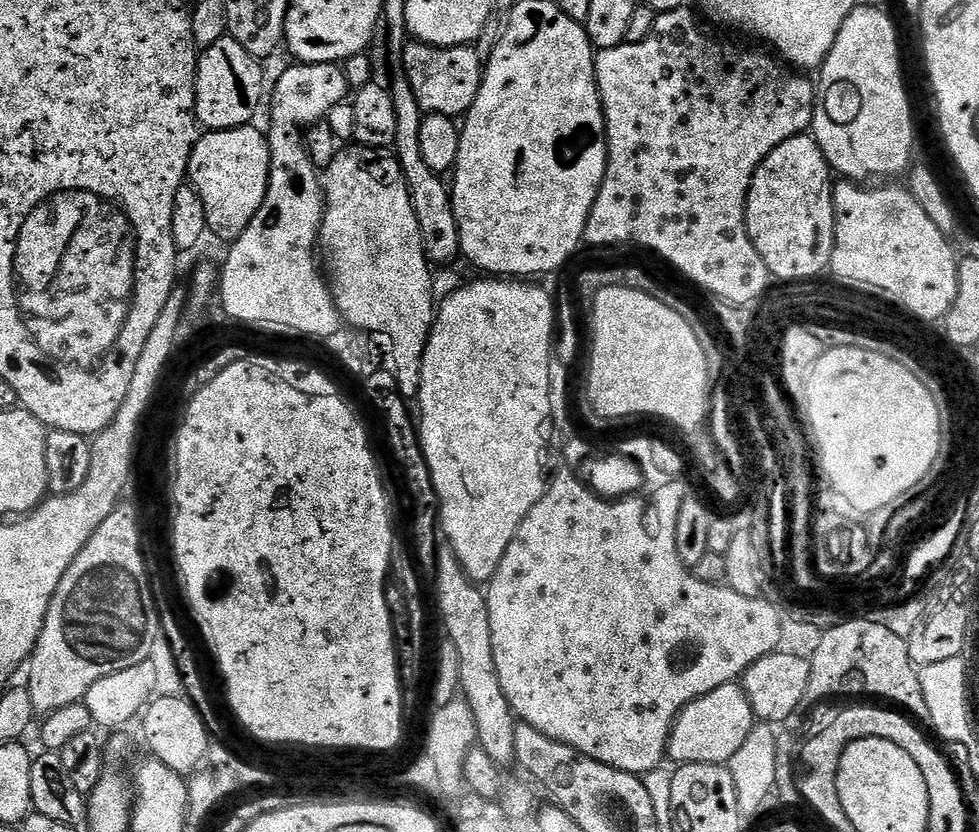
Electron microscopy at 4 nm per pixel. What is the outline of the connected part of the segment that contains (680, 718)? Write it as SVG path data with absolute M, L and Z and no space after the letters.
M739 683L718 686L718 690L710 690L710 694L698 697L676 715L672 732L668 736L667 759L676 760L677 765L727 765L728 760L734 758L734 753L742 747L742 742L750 738L750 730L757 723L750 706L750 698Z

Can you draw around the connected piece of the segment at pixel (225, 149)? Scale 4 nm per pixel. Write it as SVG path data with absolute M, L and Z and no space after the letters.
M256 126L227 128L221 132L205 131L192 146L187 179L198 190L202 206L206 206L208 232L231 242L250 226L258 206L266 198L270 178L270 146L268 137Z

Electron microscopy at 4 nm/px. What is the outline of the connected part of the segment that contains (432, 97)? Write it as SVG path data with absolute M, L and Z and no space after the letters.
M408 42L404 46L402 74L418 98L418 106L426 114L442 114L453 118L463 117L478 98L484 77L484 64L475 47L463 44L453 48L435 48L432 44Z

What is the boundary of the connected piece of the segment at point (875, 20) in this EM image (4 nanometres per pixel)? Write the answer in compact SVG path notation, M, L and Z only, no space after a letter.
M858 4L842 24L842 29L835 38L834 46L830 54L824 59L824 63L818 69L820 81L815 81L816 105L812 115L812 127L810 134L818 142L822 154L827 158L833 173L842 175L852 182L868 182L871 176L900 176L903 177L909 171L912 160L912 147L916 144L916 124L912 121L912 104L908 101L908 92L904 89L904 76L900 73L900 46L898 36L891 18L884 12L885 9L870 7L867 4Z

